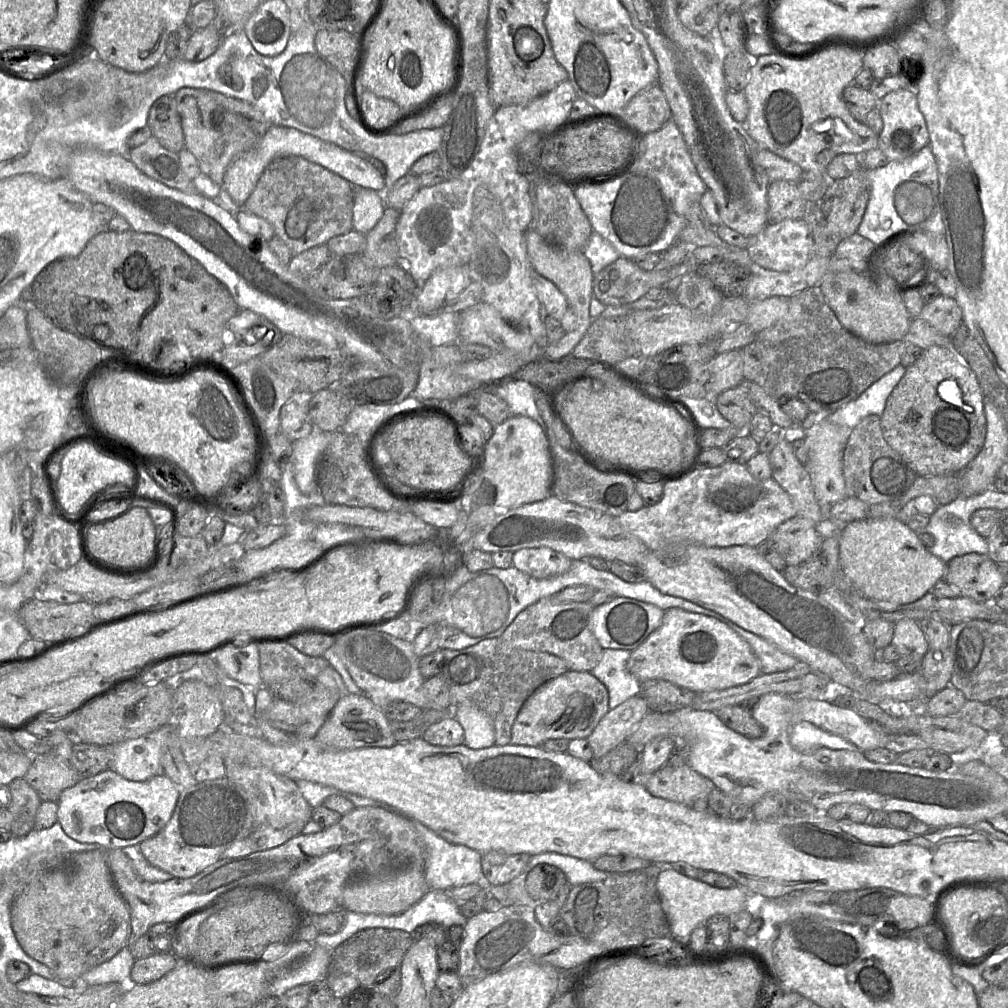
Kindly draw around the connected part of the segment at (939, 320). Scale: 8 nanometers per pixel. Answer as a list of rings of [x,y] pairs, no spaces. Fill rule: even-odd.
[[[939,295],[924,304],[919,317],[945,336],[951,336],[962,321],[962,310],[955,298]]]

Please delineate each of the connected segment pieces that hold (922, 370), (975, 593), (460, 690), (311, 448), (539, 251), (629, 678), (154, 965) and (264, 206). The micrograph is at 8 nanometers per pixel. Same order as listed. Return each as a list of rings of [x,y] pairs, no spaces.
[[[932,345],[923,349],[921,356],[909,367],[906,368],[905,374],[889,395],[884,411],[880,416],[881,429],[885,441],[895,450],[905,461],[905,463],[918,476],[940,476],[946,474],[957,474],[961,472],[971,460],[982,449],[986,434],[986,417],[983,404],[984,395],[978,383],[975,373],[963,364],[960,355],[955,354],[951,347]]]
[[[978,553],[965,554],[949,561],[944,579],[956,586],[961,596],[973,599],[977,602],[993,602],[993,599],[1005,585],[998,564],[993,561],[989,555]]]
[[[500,637],[484,639],[461,650],[447,649],[444,653],[440,673],[449,687],[452,707],[474,706],[486,713],[493,722],[497,746],[510,744],[512,726],[528,697],[545,682],[568,671],[561,658],[507,646]]]
[[[313,427],[308,436],[292,441],[294,478],[303,494],[317,491],[317,463],[331,442],[332,433]]]
[[[528,229],[525,232],[527,253],[531,264],[538,274],[552,281],[566,296],[568,306],[573,307],[576,316],[576,327],[560,339],[559,343],[547,343],[545,347],[545,357],[558,359],[563,356],[570,355],[576,345],[583,338],[593,320],[590,314],[590,302],[594,297],[593,284],[594,274],[592,272],[591,264],[585,257],[582,251],[569,251],[548,243],[533,229]]]
[[[603,649],[600,661],[590,671],[606,686],[610,709],[641,694],[641,682],[627,669],[630,656],[629,650]]]
[[[169,952],[137,959],[131,968],[131,983],[149,984],[157,981],[173,970],[175,966],[175,959]]]
[[[285,156],[273,160],[265,168],[255,189],[243,205],[242,209],[268,221],[274,228],[275,236],[280,238],[288,246],[293,256],[296,256],[313,247],[326,244],[333,237],[347,234],[353,230],[354,189],[355,187],[349,181],[316,163],[298,156]]]

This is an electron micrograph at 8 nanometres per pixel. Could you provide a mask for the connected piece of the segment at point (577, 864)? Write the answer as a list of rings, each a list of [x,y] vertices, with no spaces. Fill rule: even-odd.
[[[540,853],[531,855],[531,868],[539,863],[553,865],[559,868],[572,886],[601,881],[611,873],[600,871],[593,867],[591,861],[565,856],[557,853]]]

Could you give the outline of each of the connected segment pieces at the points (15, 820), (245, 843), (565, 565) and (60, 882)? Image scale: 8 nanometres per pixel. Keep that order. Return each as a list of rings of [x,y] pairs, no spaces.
[[[16,778],[8,784],[11,802],[8,811],[12,815],[11,836],[23,837],[34,830],[35,817],[41,799],[25,778]]]
[[[294,822],[282,829],[269,825],[256,827],[248,836],[234,842],[223,851],[220,860],[232,860],[246,857],[255,852],[279,846],[304,829],[302,822]]]
[[[548,547],[524,548],[513,553],[513,566],[536,579],[566,573],[572,560]]]
[[[99,850],[72,853],[64,866],[37,874],[14,900],[11,926],[22,949],[49,967],[54,979],[64,985],[79,982],[84,973],[111,959],[131,941],[129,907],[114,884],[106,853]]]

